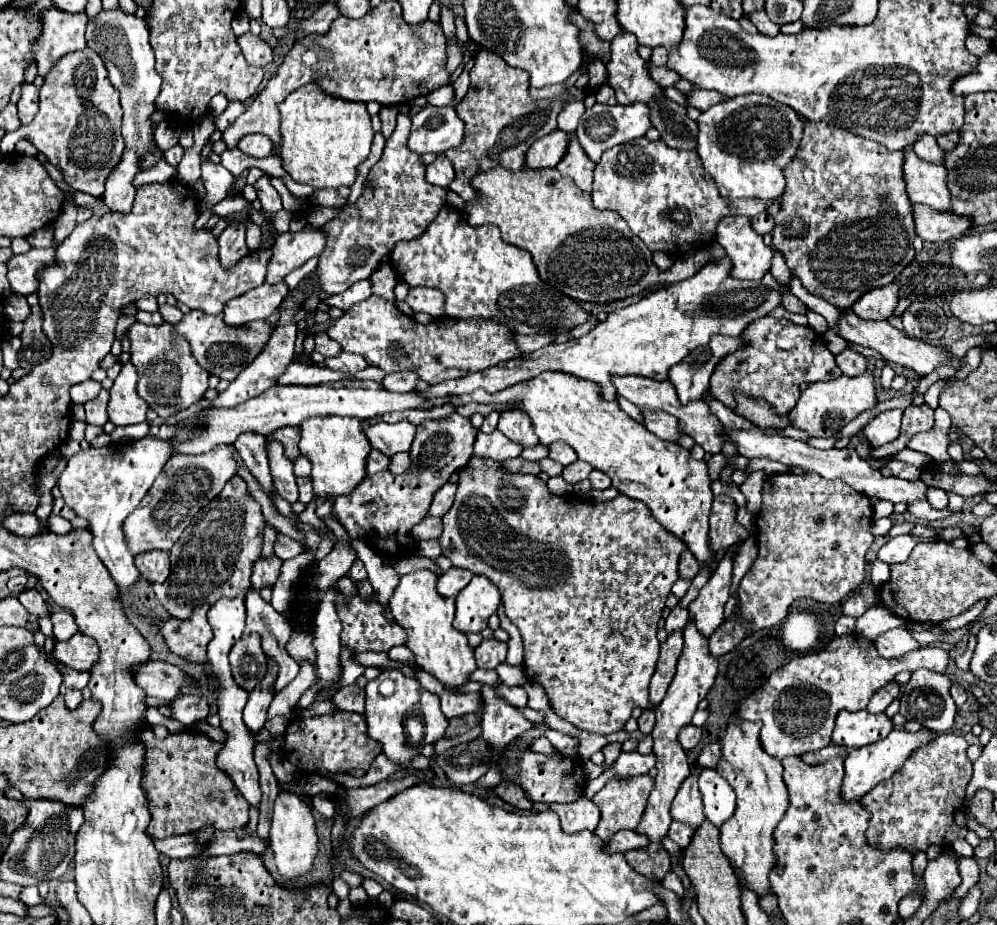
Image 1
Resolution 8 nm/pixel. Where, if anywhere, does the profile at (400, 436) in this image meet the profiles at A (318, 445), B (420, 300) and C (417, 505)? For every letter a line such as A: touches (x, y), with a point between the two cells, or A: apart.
A: touches (365, 435)
B: apart
C: touches (413, 439)

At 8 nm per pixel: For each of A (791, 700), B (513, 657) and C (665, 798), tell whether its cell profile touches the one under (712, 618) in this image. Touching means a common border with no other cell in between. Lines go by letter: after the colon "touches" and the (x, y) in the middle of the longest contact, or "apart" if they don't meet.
A: apart
B: apart
C: touches (697, 630)

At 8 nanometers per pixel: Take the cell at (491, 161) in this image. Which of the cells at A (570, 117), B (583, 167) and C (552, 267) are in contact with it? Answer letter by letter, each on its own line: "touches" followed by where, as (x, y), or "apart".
A: touches (563, 108)
B: apart
C: touches (486, 171)

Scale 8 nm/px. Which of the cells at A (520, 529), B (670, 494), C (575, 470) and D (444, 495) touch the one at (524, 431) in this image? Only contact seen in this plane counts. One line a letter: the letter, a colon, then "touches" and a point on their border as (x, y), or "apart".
A: apart
B: touches (531, 421)
C: apart
D: apart

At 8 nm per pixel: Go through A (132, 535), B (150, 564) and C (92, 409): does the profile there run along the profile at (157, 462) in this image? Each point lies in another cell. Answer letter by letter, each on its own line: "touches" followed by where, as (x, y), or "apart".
A: touches (137, 506)
B: touches (136, 566)
C: apart

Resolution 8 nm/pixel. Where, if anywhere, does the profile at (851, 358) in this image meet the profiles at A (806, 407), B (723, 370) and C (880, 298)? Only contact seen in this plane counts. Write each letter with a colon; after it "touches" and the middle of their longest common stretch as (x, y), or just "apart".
A: touches (854, 375)
B: touches (837, 364)
C: apart

